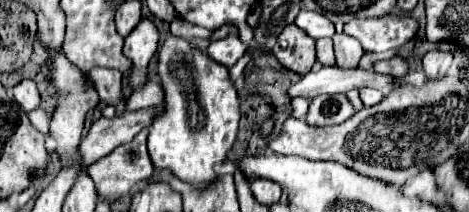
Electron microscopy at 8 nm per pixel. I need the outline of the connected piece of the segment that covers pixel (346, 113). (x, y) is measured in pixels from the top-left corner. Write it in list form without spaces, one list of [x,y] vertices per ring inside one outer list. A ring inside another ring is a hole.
[[[319,94],[311,100],[307,112],[307,124],[333,126],[345,122],[353,114],[353,104],[345,94]]]

